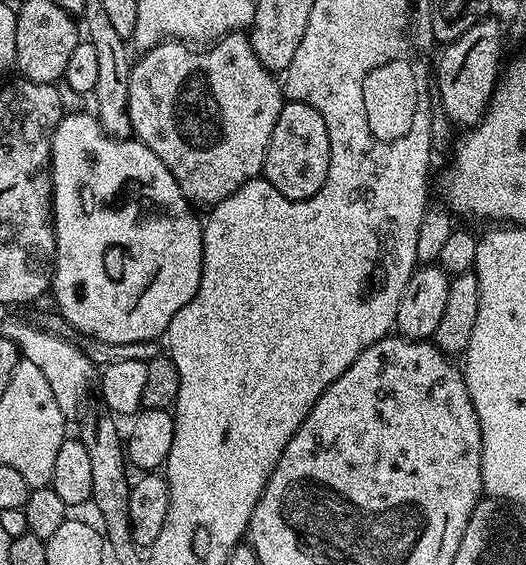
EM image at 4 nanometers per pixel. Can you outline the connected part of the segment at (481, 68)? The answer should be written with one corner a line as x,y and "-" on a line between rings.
486,18
475,22
471,30
464,32
458,40
453,40
444,45
441,61
435,64
435,96
439,101
439,108
445,111
445,116
453,124
458,124
458,129
468,130
481,123
489,109
489,100
493,97
493,91
497,88
499,73
503,68
501,60
501,47
505,44
505,36
501,33
501,24
494,18

